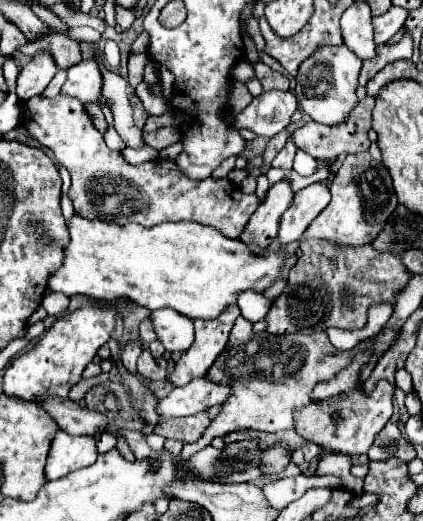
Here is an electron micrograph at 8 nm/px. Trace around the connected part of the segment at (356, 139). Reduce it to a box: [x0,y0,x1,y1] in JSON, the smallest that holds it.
[293,97,375,161]

